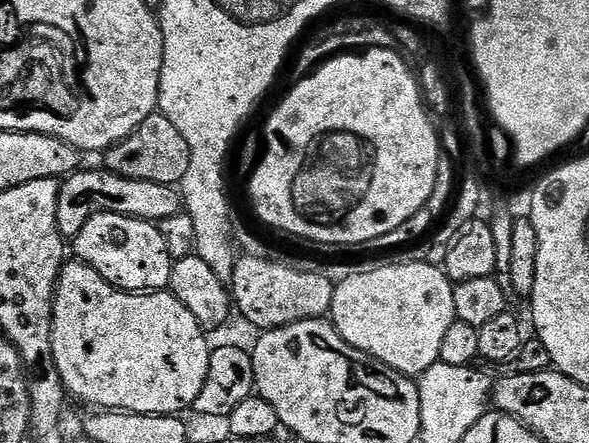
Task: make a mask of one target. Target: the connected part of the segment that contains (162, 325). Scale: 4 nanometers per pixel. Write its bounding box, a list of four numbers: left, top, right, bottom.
[50,259,212,415]

